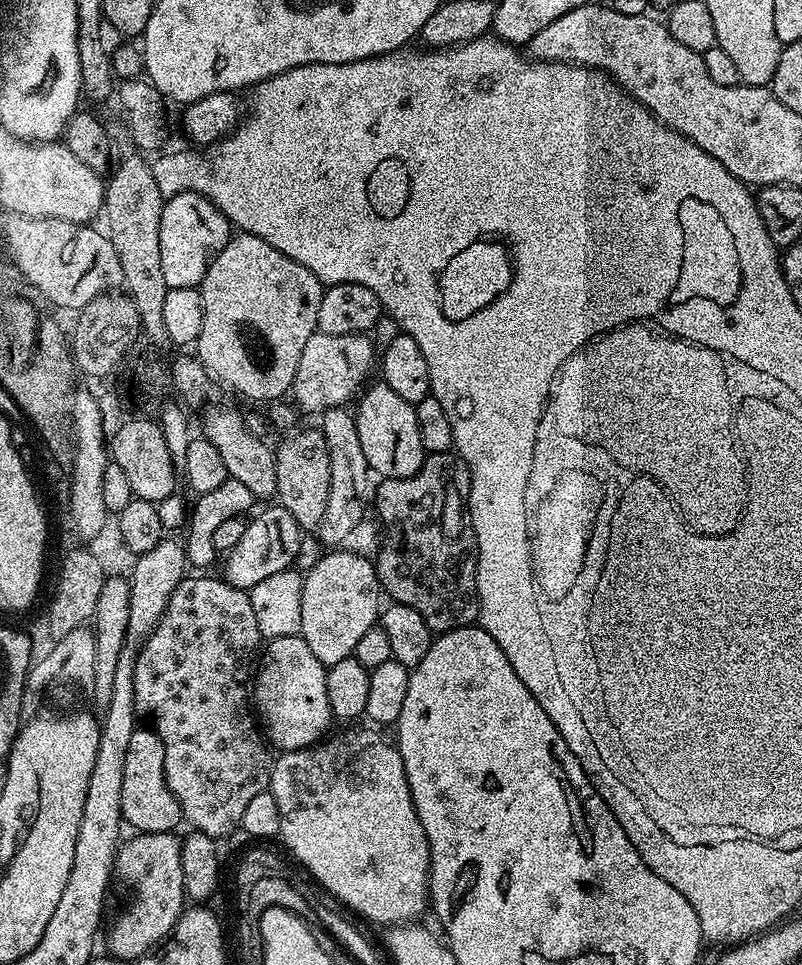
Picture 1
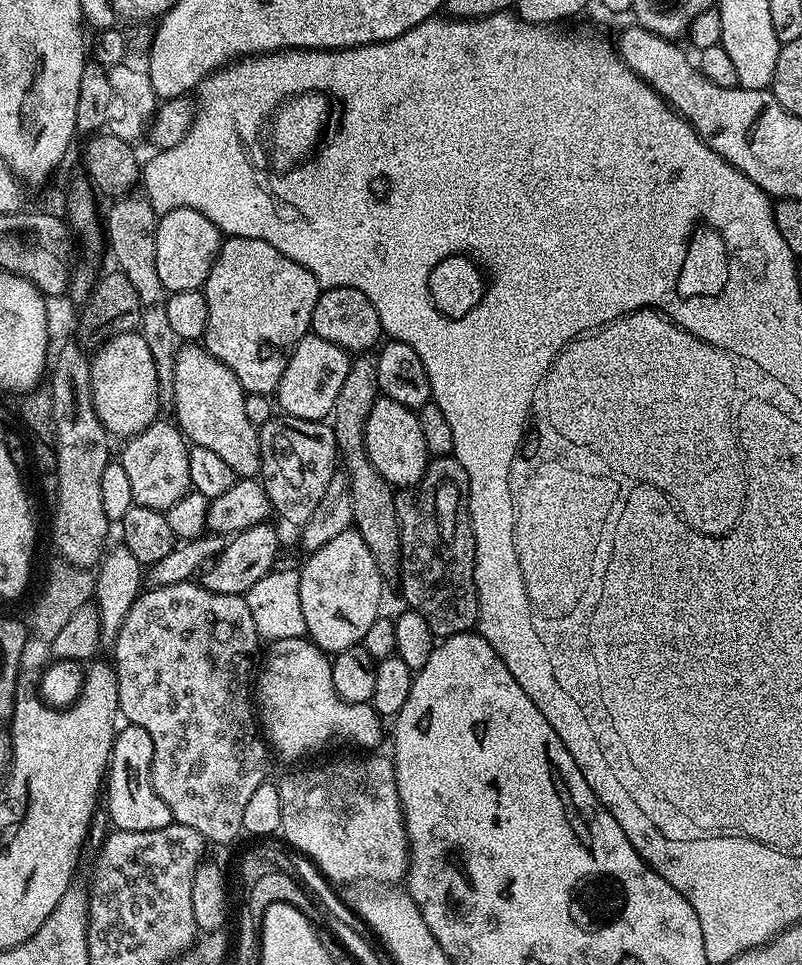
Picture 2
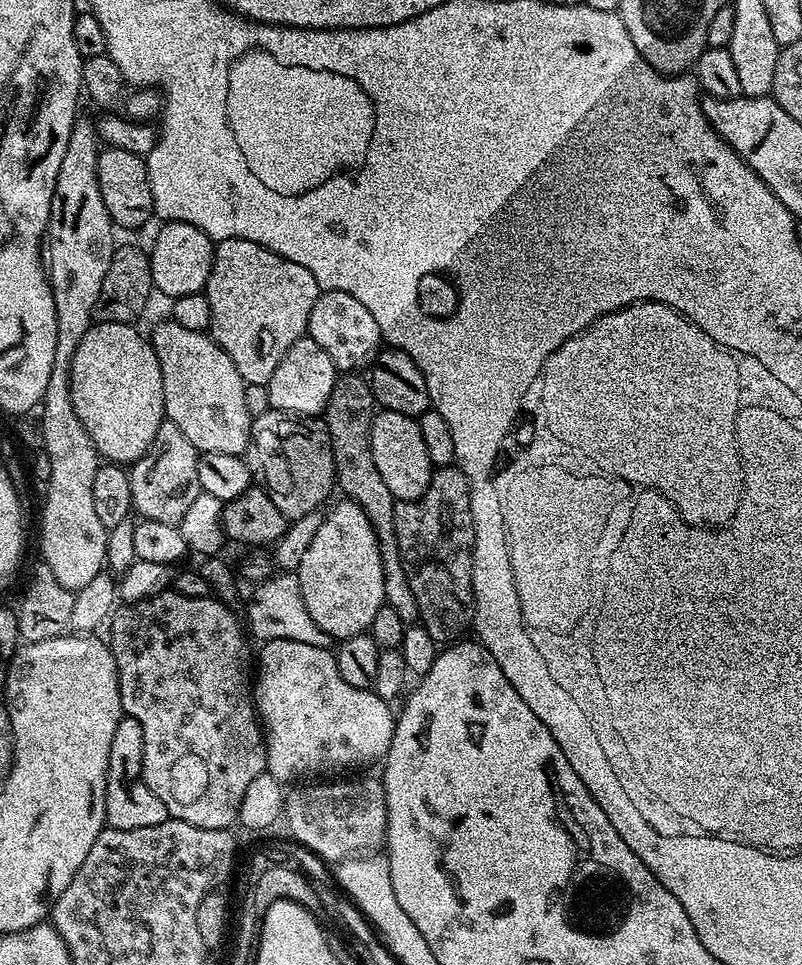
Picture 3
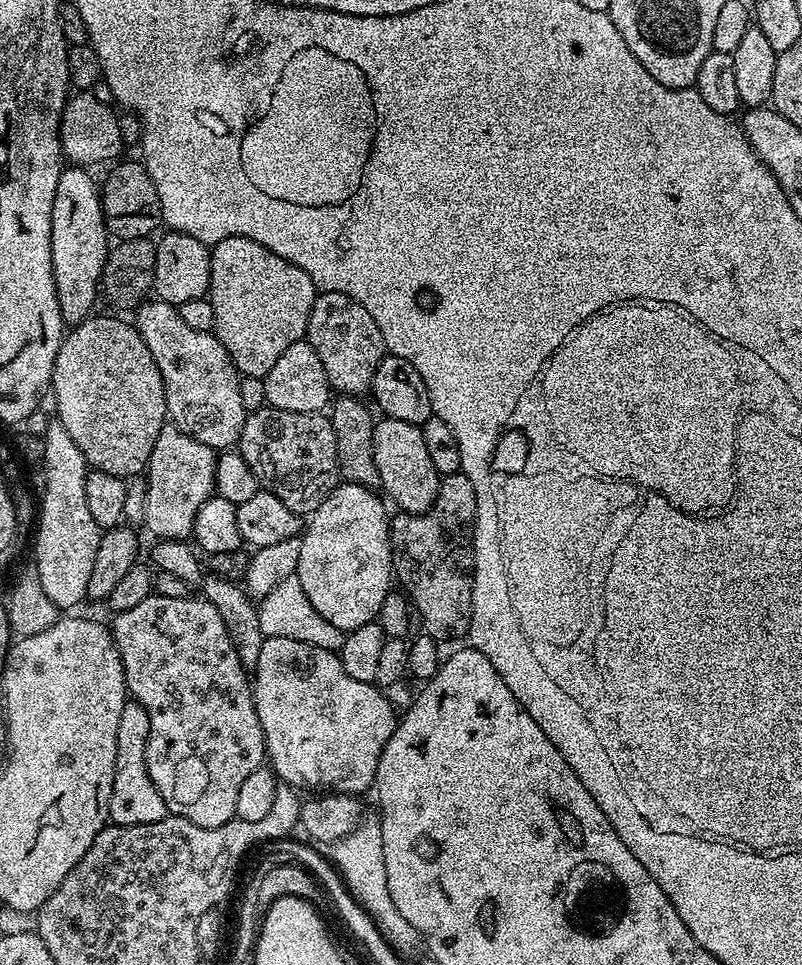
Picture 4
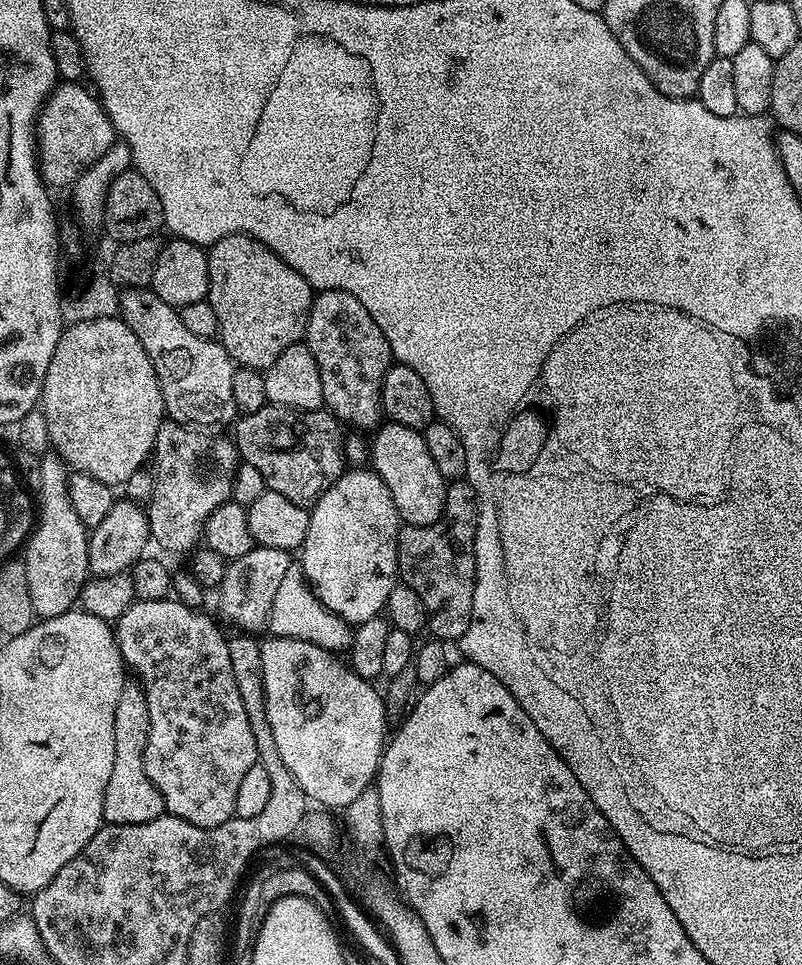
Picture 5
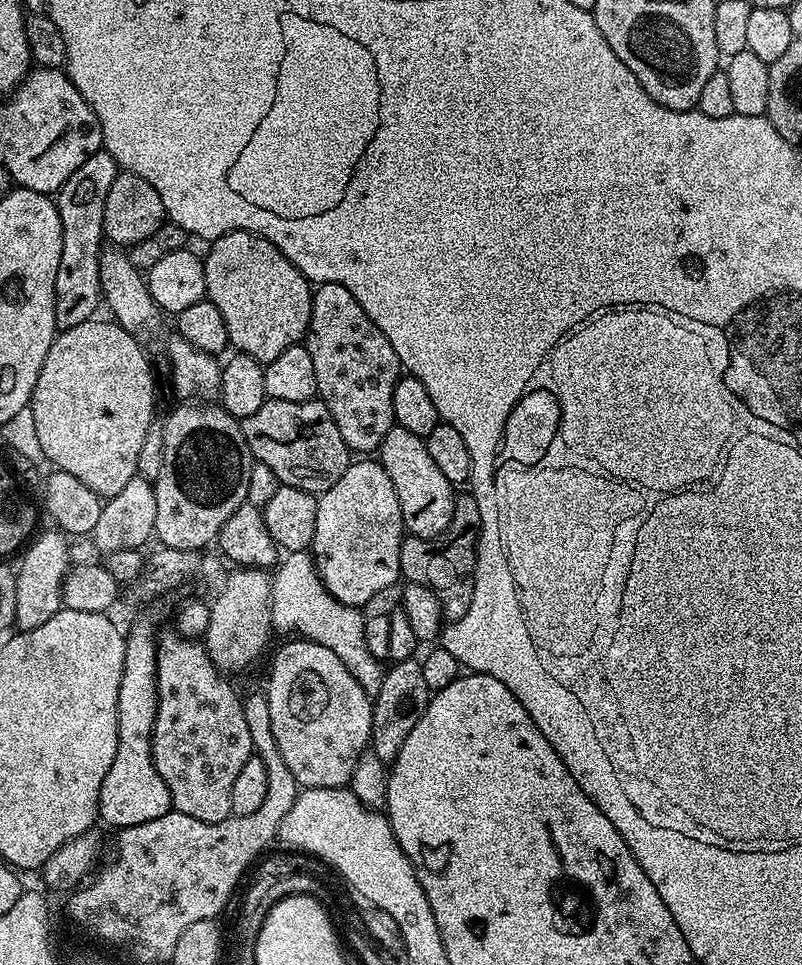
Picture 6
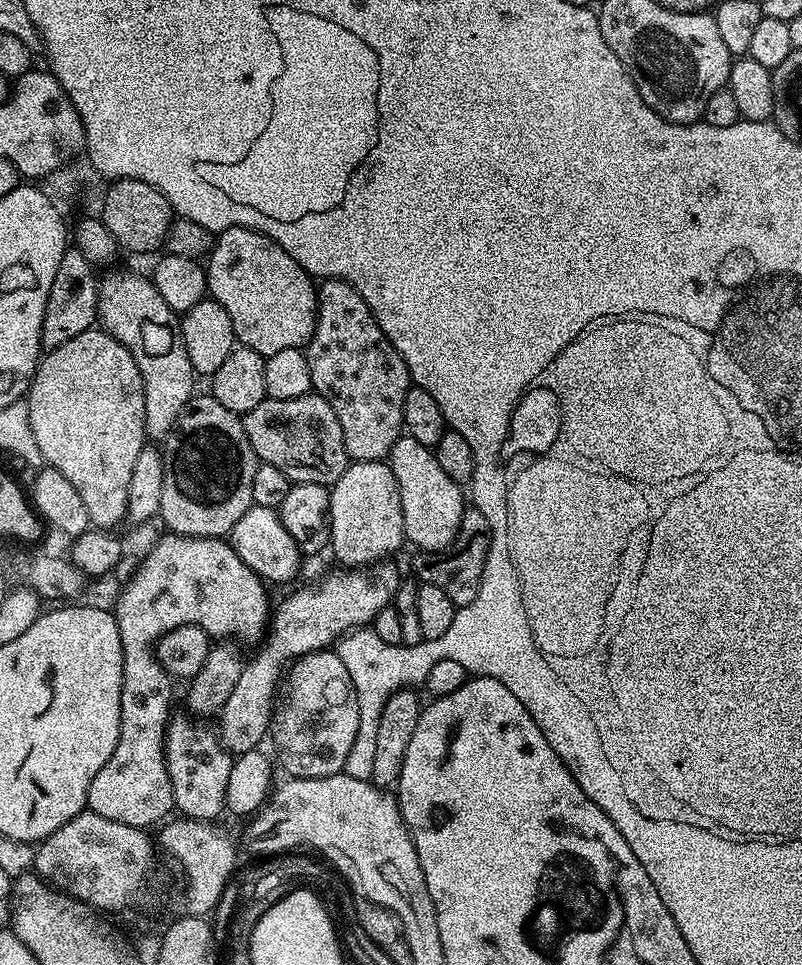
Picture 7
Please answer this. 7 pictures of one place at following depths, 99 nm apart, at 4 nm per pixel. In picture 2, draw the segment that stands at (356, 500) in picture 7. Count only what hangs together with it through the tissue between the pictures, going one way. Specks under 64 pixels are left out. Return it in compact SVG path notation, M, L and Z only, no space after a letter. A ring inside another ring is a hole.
M356 530L338 534L307 557L300 573L302 614L306 617L306 636L325 654L355 648L366 638L366 630L382 614L380 599L386 581L380 576L370 547Z

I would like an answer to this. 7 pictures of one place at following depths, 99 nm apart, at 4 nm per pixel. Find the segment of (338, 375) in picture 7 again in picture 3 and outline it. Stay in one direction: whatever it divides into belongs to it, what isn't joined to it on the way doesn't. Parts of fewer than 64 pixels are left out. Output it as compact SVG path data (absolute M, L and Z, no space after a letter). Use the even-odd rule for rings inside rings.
M342 290L321 291L314 302L314 310L310 310L306 334L311 340L318 342L322 350L326 350L330 362L334 362L341 373L359 373L361 370L371 369L382 351L380 331L378 322L374 322L374 314L370 314L370 310L366 310L366 306L362 306L362 302L354 298L354 294L346 294Z

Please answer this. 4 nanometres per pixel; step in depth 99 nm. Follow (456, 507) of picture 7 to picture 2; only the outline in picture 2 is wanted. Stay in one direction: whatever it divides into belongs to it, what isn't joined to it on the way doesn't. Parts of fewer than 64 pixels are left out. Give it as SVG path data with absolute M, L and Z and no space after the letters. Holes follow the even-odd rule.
M377 398L373 402L373 408L370 410L369 417L365 426L365 448L368 451L370 462L378 474L385 479L385 482L397 489L411 488L424 477L424 472L430 463L430 457L426 450L426 442L422 438L422 426L420 417L413 409L406 406L398 406L398 402Z

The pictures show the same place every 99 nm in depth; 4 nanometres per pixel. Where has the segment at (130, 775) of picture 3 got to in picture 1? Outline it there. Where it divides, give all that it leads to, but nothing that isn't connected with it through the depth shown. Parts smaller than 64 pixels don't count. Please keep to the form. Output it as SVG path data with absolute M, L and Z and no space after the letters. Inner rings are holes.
M138 726L126 745L126 760L122 762L122 820L137 833L171 832L182 824L180 807L170 794L164 777L164 747L151 727Z

